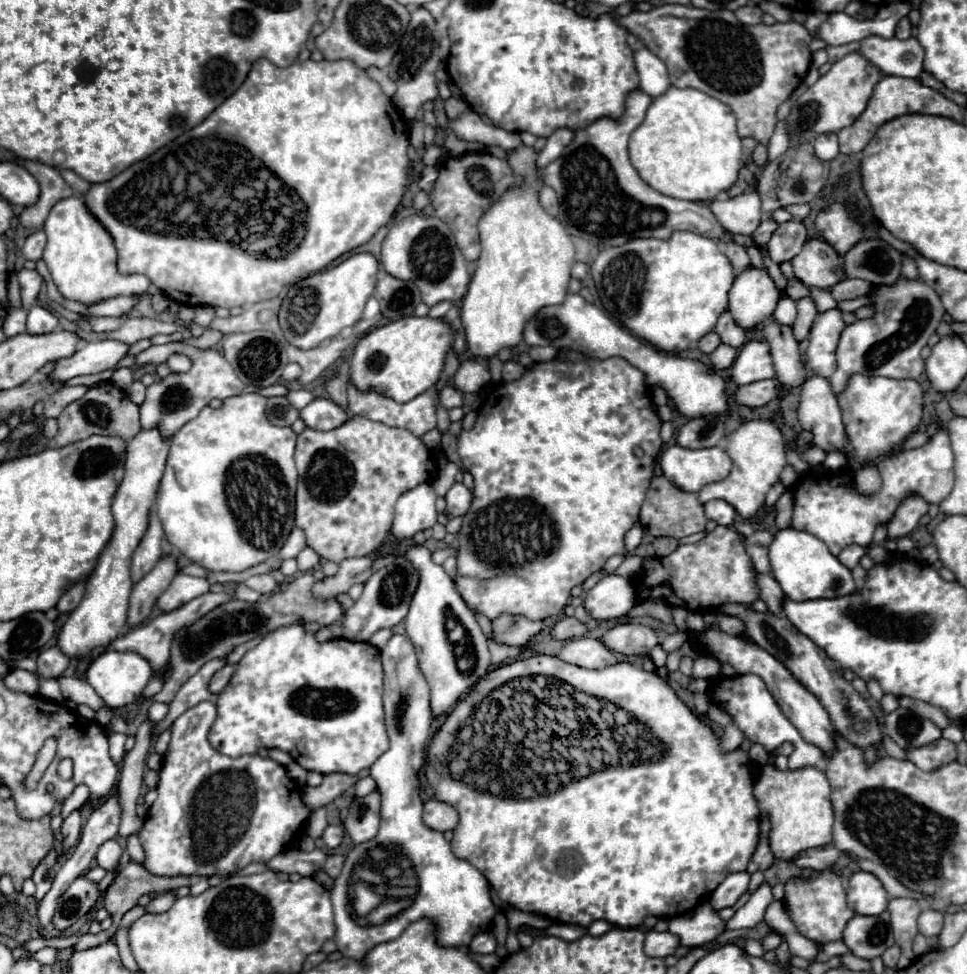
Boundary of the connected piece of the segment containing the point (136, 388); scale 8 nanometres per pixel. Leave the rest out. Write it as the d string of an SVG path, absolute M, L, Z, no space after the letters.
M135 381L135 383L129 387L127 397L129 397L135 405L141 405L141 403L143 403L143 399L145 399L145 387L141 385L141 381Z

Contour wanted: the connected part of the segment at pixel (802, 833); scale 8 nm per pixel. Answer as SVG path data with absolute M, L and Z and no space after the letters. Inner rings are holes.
M765 765L763 779L755 785L755 797L759 801L761 817L771 819L769 845L775 859L793 861L805 849L833 843L833 807L829 799L829 781L821 769L803 767L795 771L779 771L773 765Z

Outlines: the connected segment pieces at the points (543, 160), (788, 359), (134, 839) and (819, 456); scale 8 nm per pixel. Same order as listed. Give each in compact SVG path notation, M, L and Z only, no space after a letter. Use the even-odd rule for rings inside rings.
M557 129L545 143L545 147L541 149L541 153L537 155L537 169L547 167L551 161L555 161L559 157L559 153L571 143L573 139L573 131L571 129Z
M767 319L763 325L765 341L771 345L771 357L775 365L775 375L781 387L797 389L807 381L807 369L801 365L799 343L793 337L791 327L775 323L775 319Z
M131 835L127 838L127 852L132 861L137 863L143 861L145 853L143 853L143 847L141 847L141 843L139 843L139 839L136 835Z
M809 445L809 447L803 451L803 459L805 459L809 465L813 465L813 467L823 465L823 461L825 461L825 451L821 451L821 449L815 447L815 445Z

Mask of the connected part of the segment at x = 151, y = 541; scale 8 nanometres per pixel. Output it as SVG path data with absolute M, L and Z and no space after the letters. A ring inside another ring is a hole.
M155 511L149 513L149 525L147 525L147 531L139 543L139 547L135 549L133 553L133 559L131 559L131 579L133 583L137 583L143 575L147 575L155 565L157 561L161 559L161 539L163 539L163 529L161 529L161 523L155 515Z

